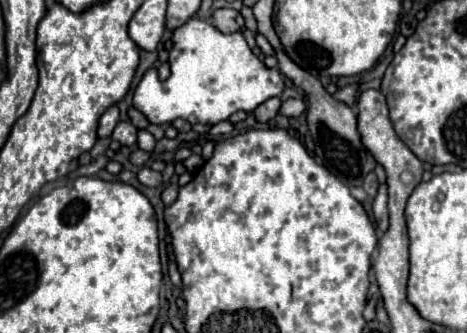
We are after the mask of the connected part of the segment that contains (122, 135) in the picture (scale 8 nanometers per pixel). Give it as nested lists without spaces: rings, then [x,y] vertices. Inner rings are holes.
[[[119,122],[115,126],[111,138],[123,146],[133,146],[137,142],[137,128],[131,122]]]

